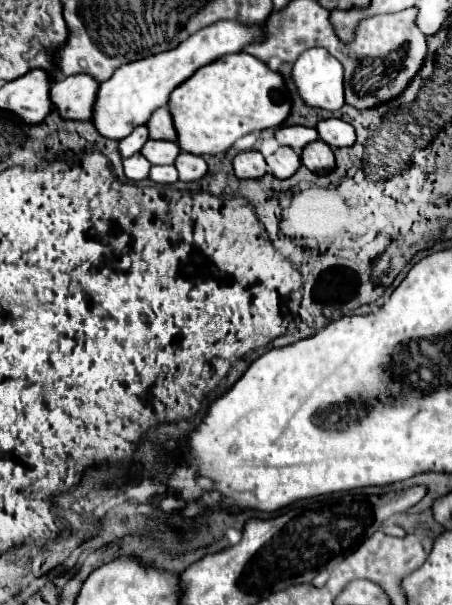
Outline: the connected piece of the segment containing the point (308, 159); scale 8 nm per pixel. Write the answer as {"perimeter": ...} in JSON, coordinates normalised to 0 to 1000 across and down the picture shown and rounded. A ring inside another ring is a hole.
{"perimeter":[[[690,233],[668,246],[668,273],[677,273],[690,286],[721,286],[739,276],[739,253],[717,233]]]}

